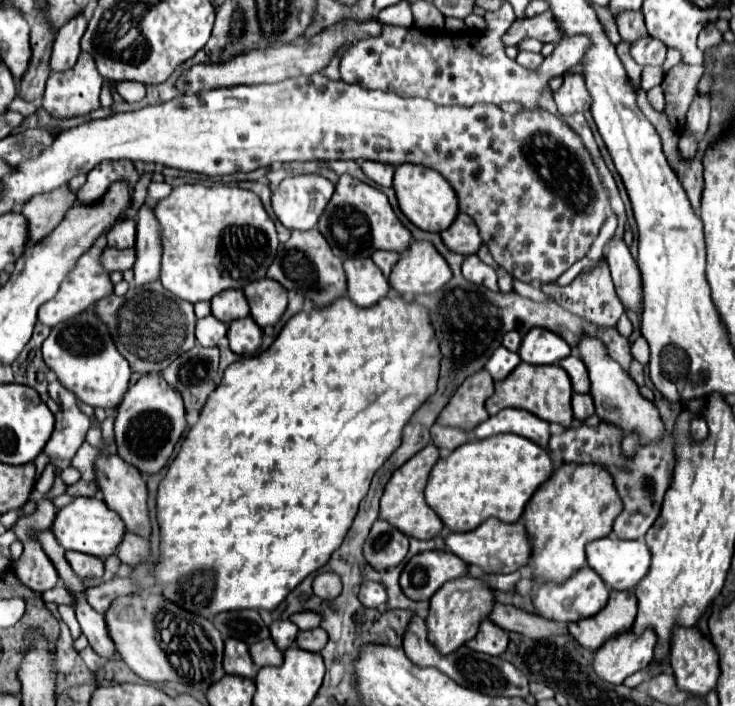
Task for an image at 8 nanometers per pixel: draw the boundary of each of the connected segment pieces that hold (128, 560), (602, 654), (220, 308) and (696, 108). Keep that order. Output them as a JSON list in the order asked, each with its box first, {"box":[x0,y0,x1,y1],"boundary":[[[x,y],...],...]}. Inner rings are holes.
[{"box":[116,533,150,567],"boundary":[[[126,533],[116,555],[120,557],[122,563],[126,563],[130,567],[136,567],[136,565],[148,561],[148,557],[150,557],[150,543],[146,539],[140,539],[134,533]]]},{"box":[594,629,656,683],"boundary":[[[652,629],[636,635],[624,631],[614,639],[608,639],[596,651],[594,671],[608,683],[622,683],[628,675],[644,669],[654,659],[656,633]]]},{"box":[212,289,250,325],"boundary":[[[228,289],[216,295],[212,299],[212,315],[226,325],[230,325],[234,319],[248,317],[250,309],[244,293],[240,289]]]},{"box":[686,91,710,141],"boundary":[[[696,91],[690,109],[688,109],[688,121],[686,121],[686,129],[690,133],[696,135],[696,139],[700,141],[708,129],[708,121],[710,121],[710,97],[708,93],[700,93]]]}]

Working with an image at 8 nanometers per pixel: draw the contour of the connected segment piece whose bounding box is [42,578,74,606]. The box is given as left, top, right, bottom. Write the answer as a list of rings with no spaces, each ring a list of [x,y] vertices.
[[[60,578],[57,581],[55,587],[42,593],[42,598],[46,603],[53,602],[58,605],[74,605],[74,598],[72,597],[72,594],[70,593],[70,591],[68,591],[65,583]]]

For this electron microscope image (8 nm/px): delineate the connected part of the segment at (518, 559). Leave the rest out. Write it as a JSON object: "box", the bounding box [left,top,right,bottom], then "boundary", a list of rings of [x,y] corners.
{"box":[446,517,532,573],"boundary":[[[490,517],[480,527],[468,531],[468,533],[450,533],[446,539],[446,549],[464,559],[468,565],[480,567],[484,573],[512,573],[520,567],[528,565],[528,559],[532,555],[532,545],[526,533],[526,527],[522,521],[516,523],[502,523],[496,517]]]}

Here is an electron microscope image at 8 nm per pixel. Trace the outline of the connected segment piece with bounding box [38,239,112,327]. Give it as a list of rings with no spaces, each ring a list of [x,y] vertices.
[[[100,239],[100,241],[98,241],[90,251],[86,251],[86,253],[78,259],[76,269],[68,275],[68,279],[64,279],[64,283],[60,285],[60,291],[56,293],[56,297],[50,299],[50,301],[46,301],[46,303],[38,309],[38,321],[40,321],[40,323],[44,323],[44,325],[48,325],[48,327],[54,327],[54,325],[58,325],[58,323],[62,323],[62,321],[68,321],[68,319],[72,319],[74,315],[86,311],[90,305],[94,305],[96,301],[104,299],[104,297],[108,297],[108,295],[112,293],[112,281],[108,279],[108,271],[106,271],[106,269],[102,267],[102,263],[100,263],[102,251],[104,251],[104,247],[106,247],[106,239]]]

